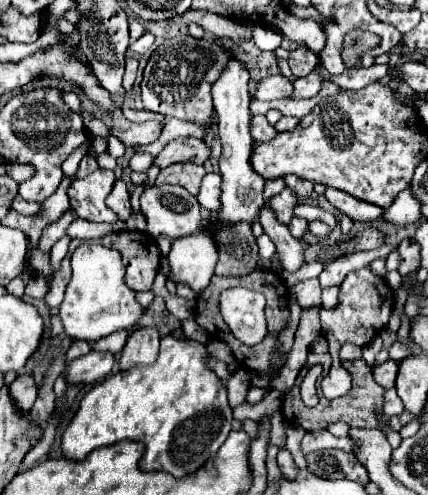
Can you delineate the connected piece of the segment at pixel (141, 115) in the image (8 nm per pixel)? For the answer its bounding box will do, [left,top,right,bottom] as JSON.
[122,108,165,122]

